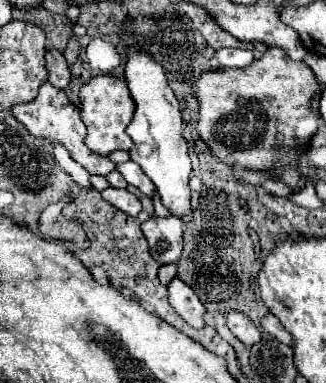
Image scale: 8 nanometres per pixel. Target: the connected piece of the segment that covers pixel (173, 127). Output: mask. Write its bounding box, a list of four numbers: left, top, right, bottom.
[123,35,193,221]

